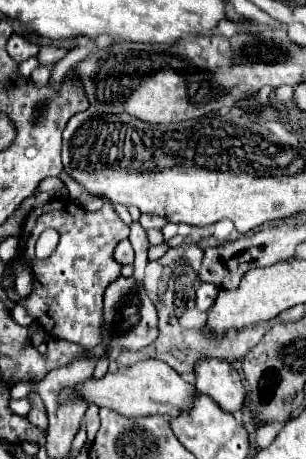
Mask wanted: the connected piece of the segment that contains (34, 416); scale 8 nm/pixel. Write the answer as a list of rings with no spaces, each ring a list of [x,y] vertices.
[[[39,398],[33,400],[33,408],[31,408],[31,412],[27,414],[27,418],[29,418],[29,422],[31,422],[33,426],[39,426],[41,430],[47,428],[47,414],[45,414],[43,404],[41,404]]]

